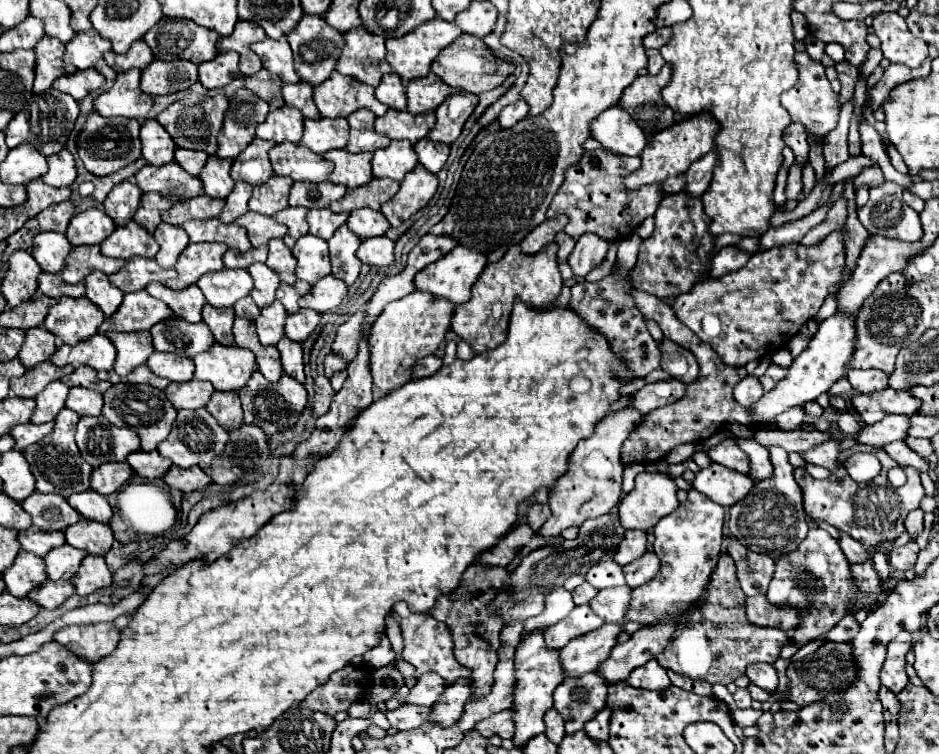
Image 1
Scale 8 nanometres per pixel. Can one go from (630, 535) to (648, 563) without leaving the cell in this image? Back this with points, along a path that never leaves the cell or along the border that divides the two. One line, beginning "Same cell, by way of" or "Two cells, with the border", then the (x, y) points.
Two cells, with the border (624, 567), (637, 560), (637, 558), (641, 558), (650, 547)

